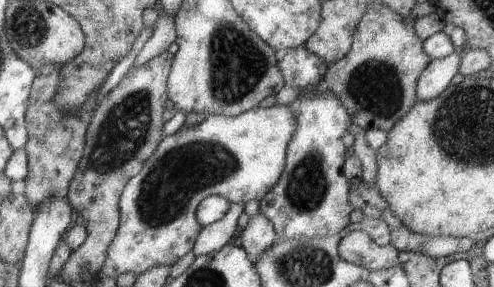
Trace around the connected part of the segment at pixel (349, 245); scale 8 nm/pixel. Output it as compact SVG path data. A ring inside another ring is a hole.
M361 230L346 233L339 243L339 254L343 259L369 270L397 266L397 253L390 243L378 246Z

